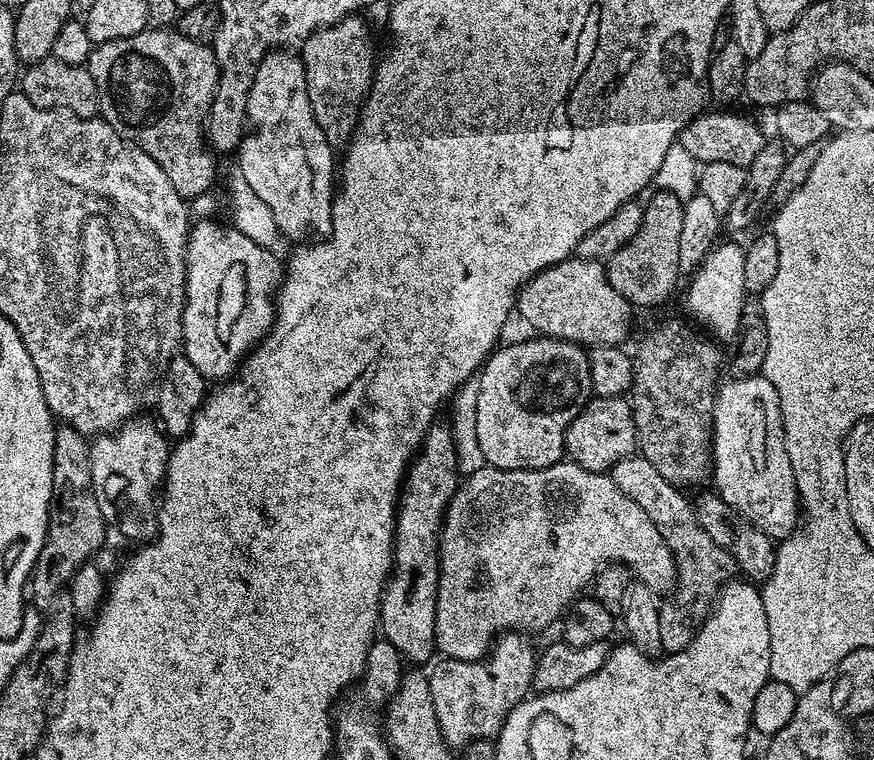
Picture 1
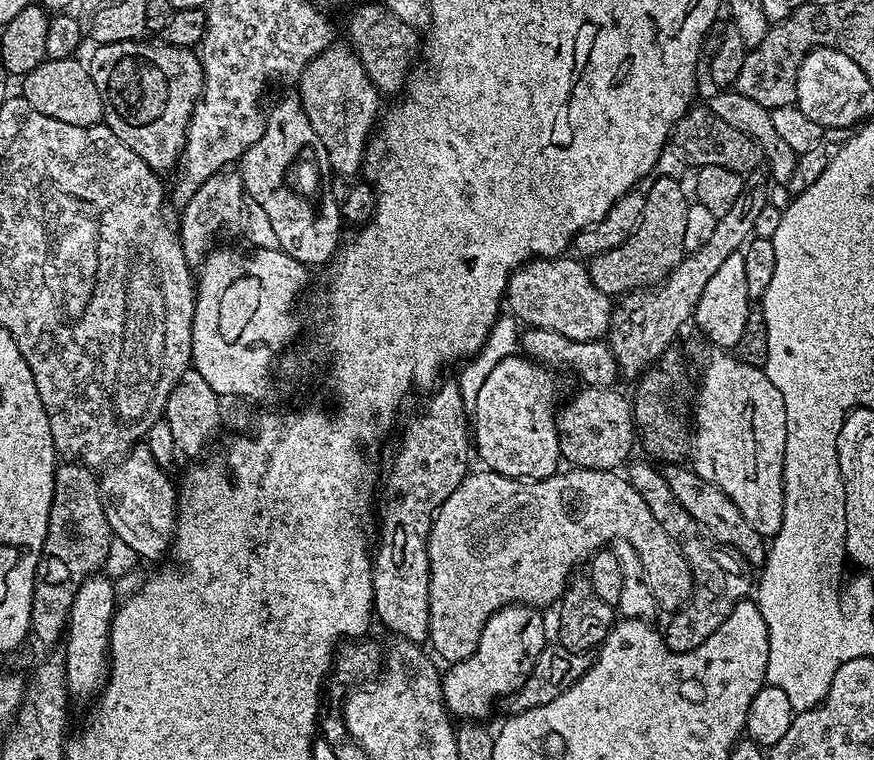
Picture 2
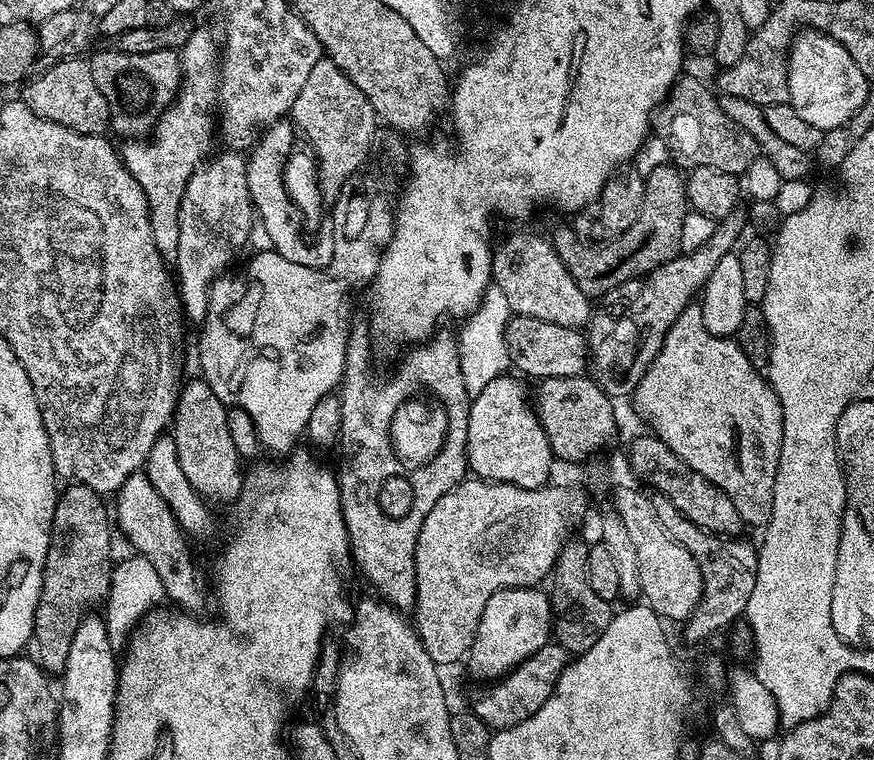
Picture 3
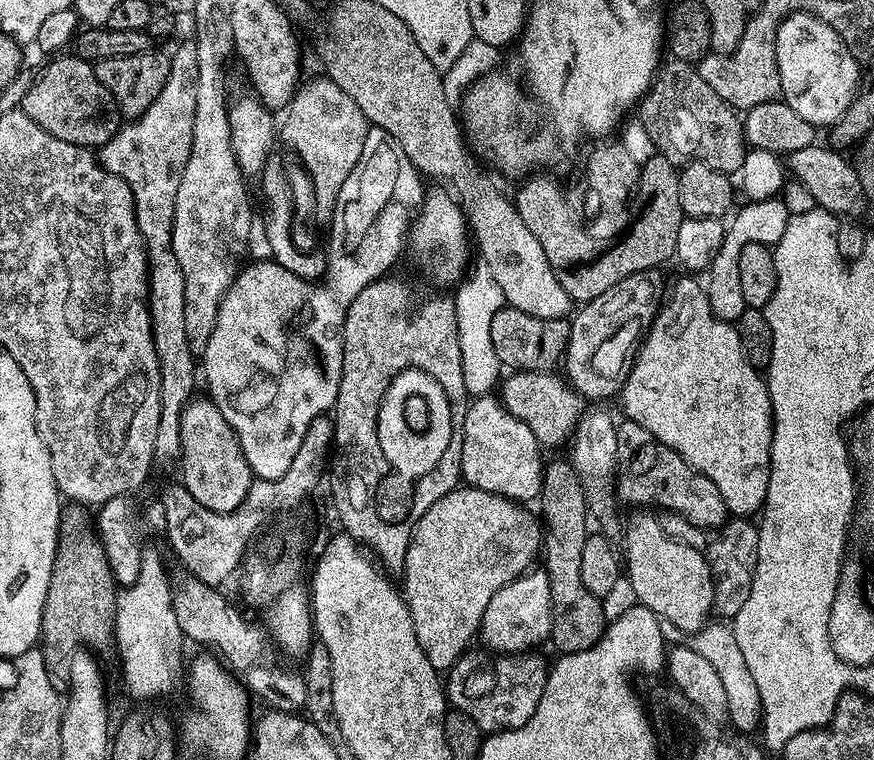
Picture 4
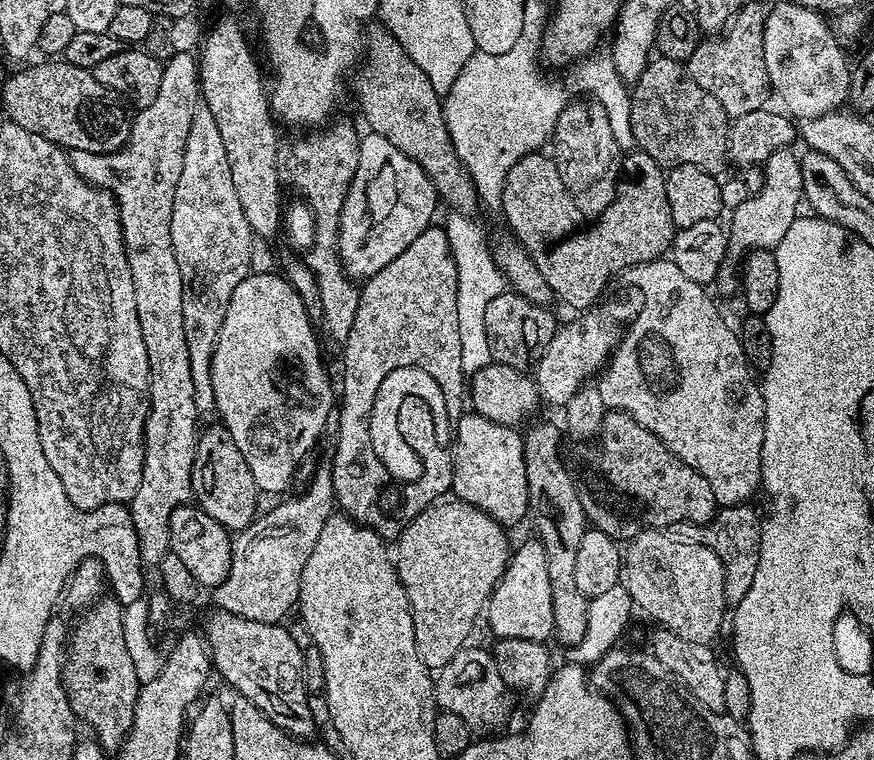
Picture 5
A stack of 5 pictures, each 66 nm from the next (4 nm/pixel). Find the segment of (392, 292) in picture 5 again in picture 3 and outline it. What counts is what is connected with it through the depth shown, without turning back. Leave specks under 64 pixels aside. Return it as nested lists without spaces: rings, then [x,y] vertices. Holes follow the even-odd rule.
[[[353,327],[348,334],[348,349],[346,350],[346,362],[344,363],[344,379],[338,389],[340,405],[342,406],[342,422],[340,423],[339,447],[347,452],[390,452],[386,444],[386,424],[390,418],[390,412],[394,410],[400,396],[410,390],[410,386],[416,386],[416,382],[424,382],[436,390],[446,406],[448,412],[452,412],[452,436],[448,438],[446,452],[468,452],[468,405],[470,398],[466,394],[466,382],[462,382],[462,366],[460,365],[460,346],[455,335],[433,335],[431,338],[407,349],[408,352],[400,360],[396,372],[400,377],[393,384],[388,384],[384,389],[372,388],[372,344],[368,341],[368,332],[364,328]]]

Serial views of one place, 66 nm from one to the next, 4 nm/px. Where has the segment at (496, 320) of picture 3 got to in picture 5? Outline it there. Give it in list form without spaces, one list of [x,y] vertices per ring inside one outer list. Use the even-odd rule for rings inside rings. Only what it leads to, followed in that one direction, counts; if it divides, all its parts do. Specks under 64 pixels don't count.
[[[455,210],[447,214],[448,224],[443,225],[443,230],[448,236],[458,270],[458,339],[462,341],[462,370],[471,374],[493,363],[486,342],[486,306],[506,291],[506,281],[496,265],[493,245],[488,245],[487,230],[475,224],[471,215]]]

